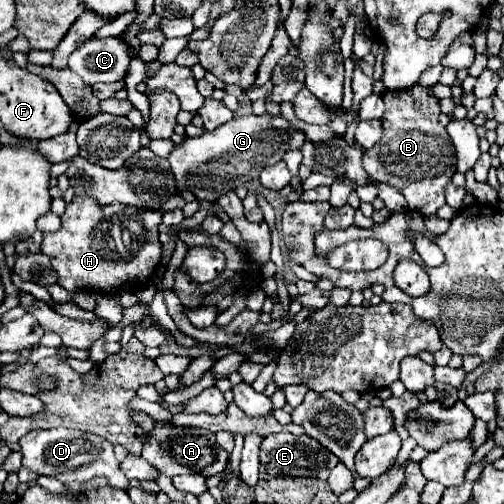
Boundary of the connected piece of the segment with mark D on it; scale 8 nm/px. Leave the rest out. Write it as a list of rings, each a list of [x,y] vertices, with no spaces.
[[[67,427],[47,429],[47,431],[31,431],[19,441],[21,455],[23,455],[23,467],[29,467],[37,471],[39,475],[53,475],[59,481],[73,483],[73,481],[91,481],[97,475],[105,475],[109,479],[111,487],[129,489],[129,479],[121,475],[119,461],[113,453],[113,445],[97,435],[81,433]]]

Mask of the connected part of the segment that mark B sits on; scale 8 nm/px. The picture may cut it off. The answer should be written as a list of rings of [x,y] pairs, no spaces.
[[[411,87],[401,91],[383,91],[383,139],[363,155],[363,167],[377,183],[387,183],[399,189],[411,211],[421,215],[435,215],[445,205],[445,185],[457,171],[457,159],[445,127],[437,123],[437,99],[429,95],[429,87]]]

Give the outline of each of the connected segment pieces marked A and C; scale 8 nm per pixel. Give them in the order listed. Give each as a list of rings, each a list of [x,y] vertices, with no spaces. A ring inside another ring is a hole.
[[[157,421],[153,431],[149,431],[141,457],[167,477],[175,477],[181,473],[201,473],[205,477],[219,475],[227,469],[229,461],[229,453],[217,445],[215,433],[191,425],[169,425],[167,421]]]
[[[93,37],[71,53],[69,69],[75,71],[87,85],[113,83],[127,75],[129,61],[129,45],[121,37]]]

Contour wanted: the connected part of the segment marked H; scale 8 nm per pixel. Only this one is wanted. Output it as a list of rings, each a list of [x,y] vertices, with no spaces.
[[[75,195],[73,201],[67,205],[63,217],[61,217],[61,223],[63,223],[61,229],[55,231],[55,233],[43,233],[41,253],[45,253],[45,255],[51,259],[51,267],[53,267],[55,273],[57,273],[57,283],[59,283],[61,287],[65,287],[67,291],[91,289],[91,291],[105,293],[105,291],[119,289],[119,287],[125,285],[125,283],[135,283],[137,277],[139,277],[139,283],[147,283],[147,281],[151,281],[151,279],[155,277],[155,267],[157,267],[157,263],[159,263],[159,259],[161,259],[161,245],[159,245],[159,225],[161,225],[161,219],[163,219],[163,211],[141,211],[141,209],[133,209],[133,207],[129,207],[129,205],[123,205],[123,239],[121,239],[121,243],[119,243],[119,241],[115,241],[115,239],[111,237],[111,233],[113,233],[113,231],[111,231],[111,225],[113,225],[113,223],[109,223],[109,221],[113,221],[113,219],[105,219],[105,215],[103,215],[103,207],[101,207],[97,201],[93,201],[93,197],[81,197],[81,195]]]

